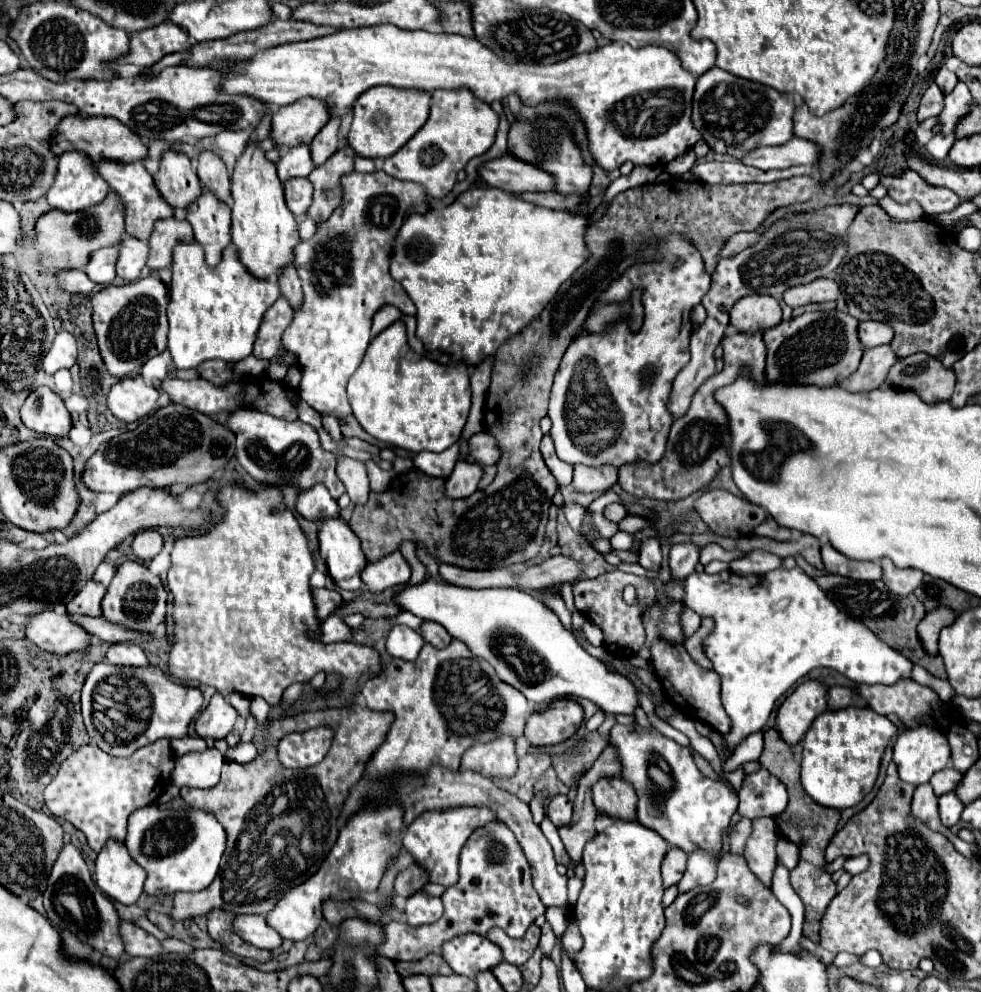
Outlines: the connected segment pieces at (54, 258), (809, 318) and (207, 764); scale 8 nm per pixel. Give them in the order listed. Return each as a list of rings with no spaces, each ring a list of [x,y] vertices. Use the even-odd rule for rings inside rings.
[[[108,195],[104,203],[90,207],[86,211],[64,213],[64,211],[48,211],[36,221],[36,251],[40,255],[40,265],[52,269],[84,269],[90,255],[96,249],[118,245],[124,237],[124,213],[120,211],[120,203],[116,203],[116,195]]]
[[[840,311],[804,313],[782,321],[764,331],[766,343],[766,381],[784,385],[816,385],[834,387],[856,371],[862,359],[862,345],[858,341],[858,319]]]
[[[210,747],[200,753],[188,753],[176,759],[172,773],[172,783],[176,787],[212,787],[220,781],[220,769],[224,765],[224,755]]]

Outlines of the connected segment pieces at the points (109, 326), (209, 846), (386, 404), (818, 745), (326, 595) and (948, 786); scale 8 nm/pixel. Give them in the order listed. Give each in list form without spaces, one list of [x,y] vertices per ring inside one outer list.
[[[154,275],[126,283],[122,287],[108,285],[92,297],[92,321],[98,337],[100,355],[112,377],[122,379],[138,371],[150,357],[166,349],[168,335],[168,287]]]
[[[148,805],[130,815],[126,847],[132,859],[148,873],[144,883],[148,895],[202,891],[218,873],[220,857],[226,847],[226,833],[216,819],[202,811],[184,809],[168,813],[156,805]]]
[[[396,321],[370,343],[362,365],[348,381],[348,401],[352,405],[354,417],[374,439],[412,453],[444,451],[456,443],[470,413],[468,367],[464,363],[452,367],[449,364],[442,365],[431,359],[418,357],[406,341],[404,323]]]
[[[846,707],[840,711],[824,711],[822,715],[818,715],[802,739],[804,753],[802,753],[802,773],[800,773],[802,777],[800,779],[802,779],[806,793],[816,803],[824,807],[834,807],[834,809],[846,809],[846,807],[854,807],[856,803],[860,803],[872,791],[876,777],[878,777],[884,749],[888,741],[896,735],[896,731],[898,727],[888,717],[878,715],[876,711],[868,707]]]
[[[314,589],[314,601],[316,601],[316,611],[320,621],[324,621],[328,615],[332,615],[334,611],[338,611],[344,603],[344,599],[340,597],[338,591],[330,591],[330,589]]]
[[[946,767],[946,769],[938,771],[936,775],[932,775],[930,785],[932,785],[934,793],[940,797],[940,795],[944,795],[944,793],[954,791],[956,785],[960,783],[960,779],[962,779],[962,773],[958,773],[958,771],[952,769],[952,767]]]

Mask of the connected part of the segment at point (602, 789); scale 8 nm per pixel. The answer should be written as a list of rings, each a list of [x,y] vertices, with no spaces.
[[[622,777],[602,779],[592,787],[594,805],[600,815],[610,815],[622,821],[636,819],[636,793],[634,787]]]

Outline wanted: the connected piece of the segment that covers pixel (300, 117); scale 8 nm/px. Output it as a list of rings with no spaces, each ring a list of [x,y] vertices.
[[[302,99],[290,107],[282,107],[272,117],[270,139],[276,149],[292,149],[296,145],[308,145],[314,135],[328,121],[328,111],[318,99]]]

